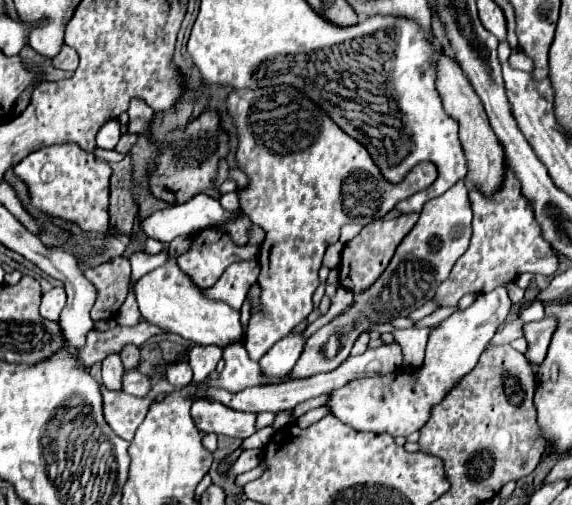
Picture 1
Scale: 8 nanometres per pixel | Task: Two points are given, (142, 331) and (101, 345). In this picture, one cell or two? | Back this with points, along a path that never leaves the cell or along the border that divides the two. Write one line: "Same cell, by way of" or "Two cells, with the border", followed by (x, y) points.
Same cell, by way of (121, 337)

